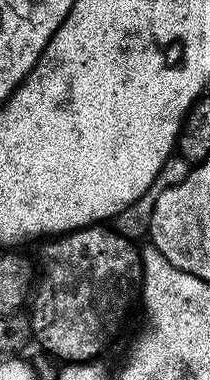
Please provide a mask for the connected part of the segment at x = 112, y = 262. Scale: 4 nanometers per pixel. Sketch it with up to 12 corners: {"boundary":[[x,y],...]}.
{"boundary":[[105,223],[46,240],[27,316],[93,363],[141,292],[142,250]]}

